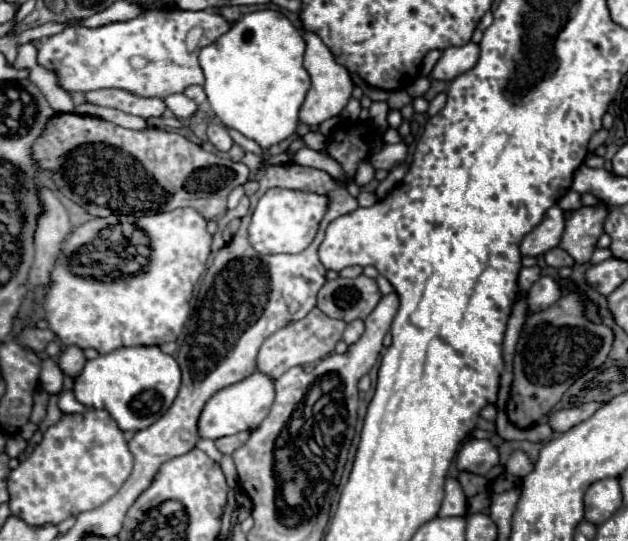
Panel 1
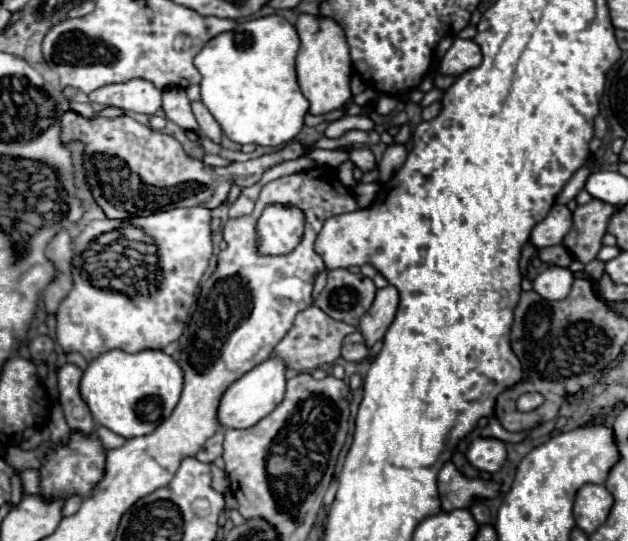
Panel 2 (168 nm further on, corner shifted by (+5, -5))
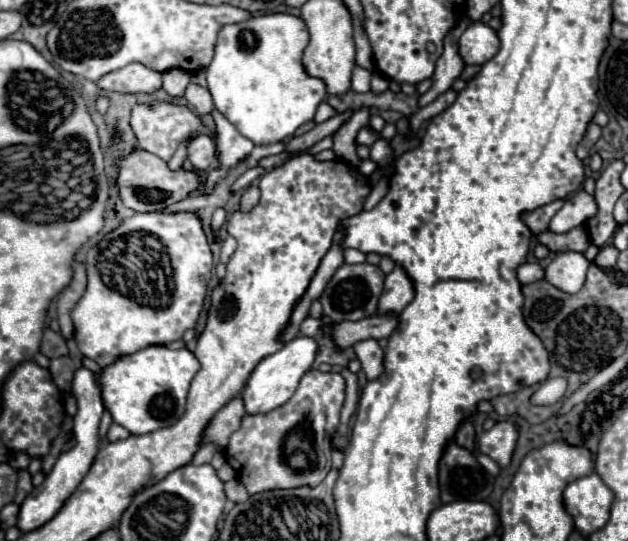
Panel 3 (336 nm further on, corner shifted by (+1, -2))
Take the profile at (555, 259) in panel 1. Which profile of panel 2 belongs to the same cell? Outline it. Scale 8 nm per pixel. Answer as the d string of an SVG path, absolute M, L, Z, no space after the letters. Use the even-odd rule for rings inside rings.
M560 244L560 246L550 246L550 248L542 248L538 252L540 260L546 262L546 264L552 264L552 266L562 266L562 268L568 268L570 262L572 262L572 254Z

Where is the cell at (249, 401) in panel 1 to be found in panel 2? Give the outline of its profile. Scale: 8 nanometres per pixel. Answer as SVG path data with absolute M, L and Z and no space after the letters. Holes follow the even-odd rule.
M268 358L262 364L258 364L256 368L252 368L250 372L246 372L240 380L236 380L220 398L218 404L218 422L224 428L250 428L256 422L260 422L264 416L268 416L284 398L284 388L286 388L286 368L282 364L282 360L278 358Z

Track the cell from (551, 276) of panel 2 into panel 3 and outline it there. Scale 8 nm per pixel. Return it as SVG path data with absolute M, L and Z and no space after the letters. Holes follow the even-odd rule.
M564 251L558 253L546 267L546 281L566 293L578 293L584 285L590 261L584 253Z

